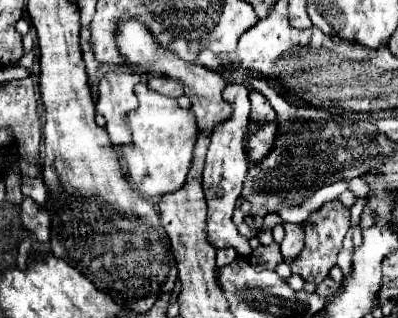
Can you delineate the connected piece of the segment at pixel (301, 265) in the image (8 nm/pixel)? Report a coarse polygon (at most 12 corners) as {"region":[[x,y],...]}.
{"region":[[329,201],[303,223],[291,271],[321,283],[335,265],[350,210]]}

